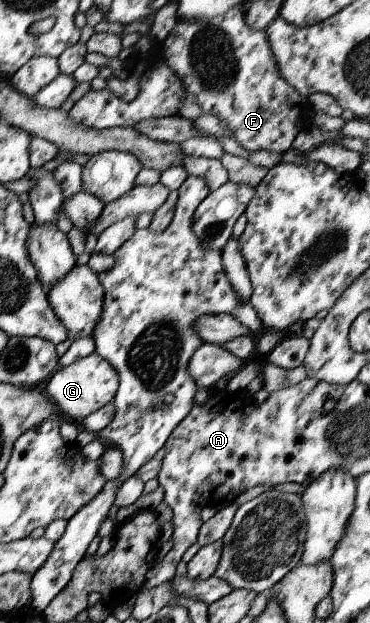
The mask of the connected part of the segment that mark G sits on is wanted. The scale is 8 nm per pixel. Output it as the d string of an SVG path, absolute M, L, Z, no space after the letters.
M94 352L53 373L48 381L46 395L56 405L58 416L79 425L88 415L112 402L118 389L120 373L113 364Z

